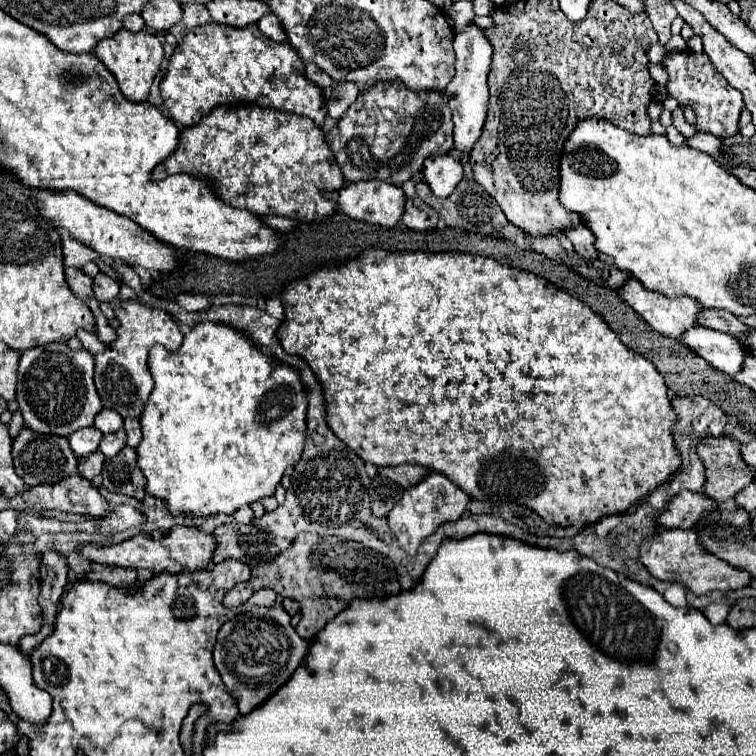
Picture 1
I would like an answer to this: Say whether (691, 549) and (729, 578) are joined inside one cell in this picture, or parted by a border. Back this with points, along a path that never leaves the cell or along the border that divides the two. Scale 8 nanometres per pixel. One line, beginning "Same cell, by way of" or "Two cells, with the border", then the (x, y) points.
Same cell, by way of (699, 553)

